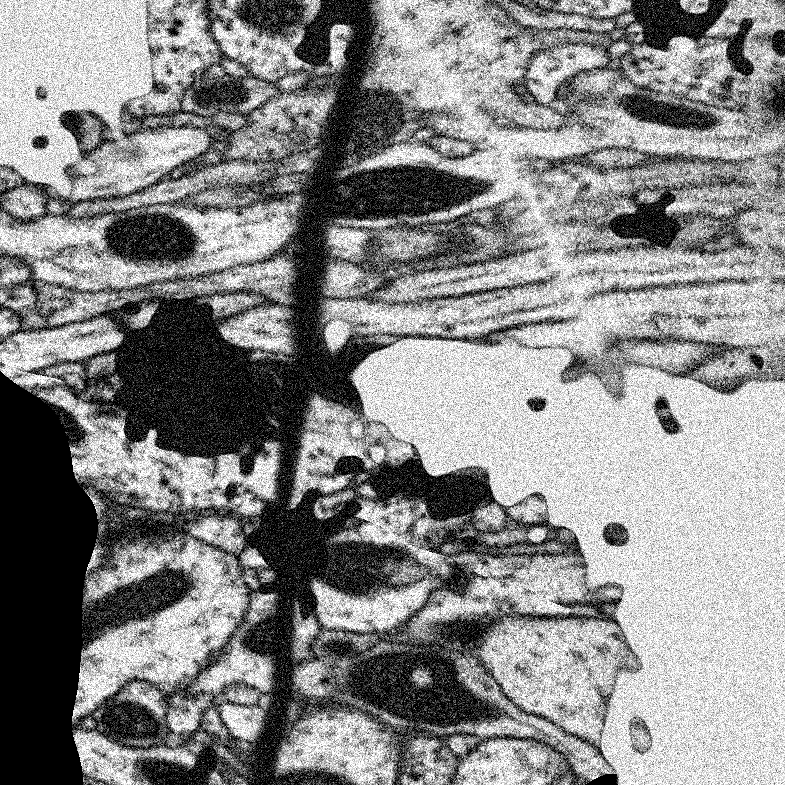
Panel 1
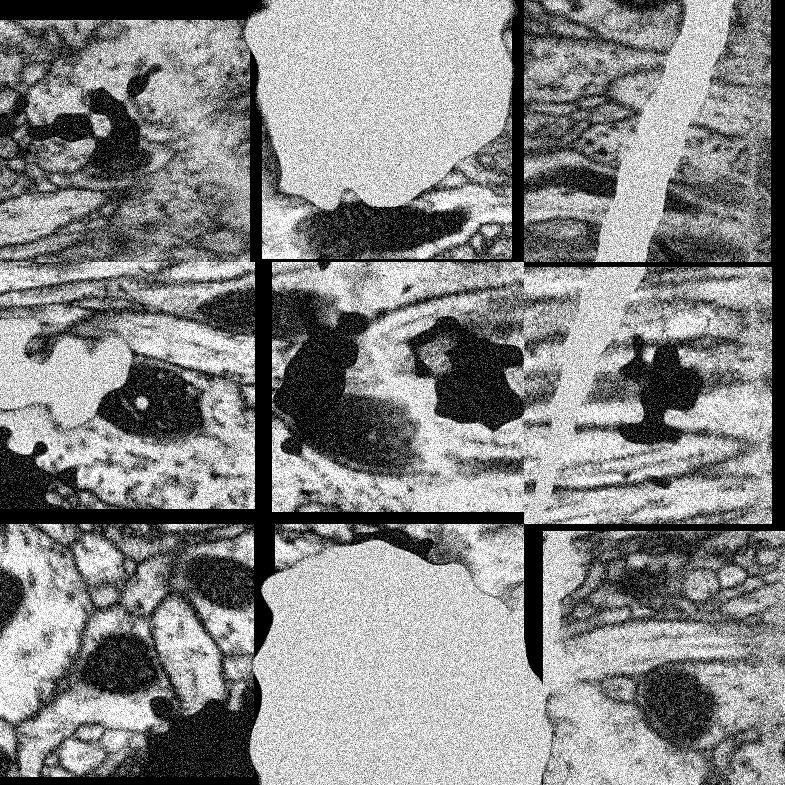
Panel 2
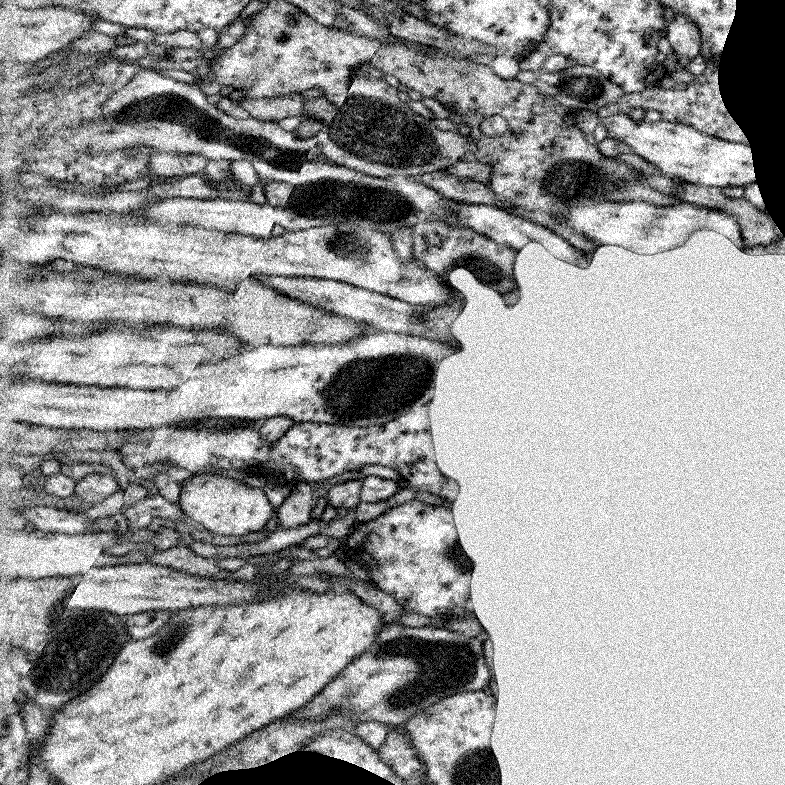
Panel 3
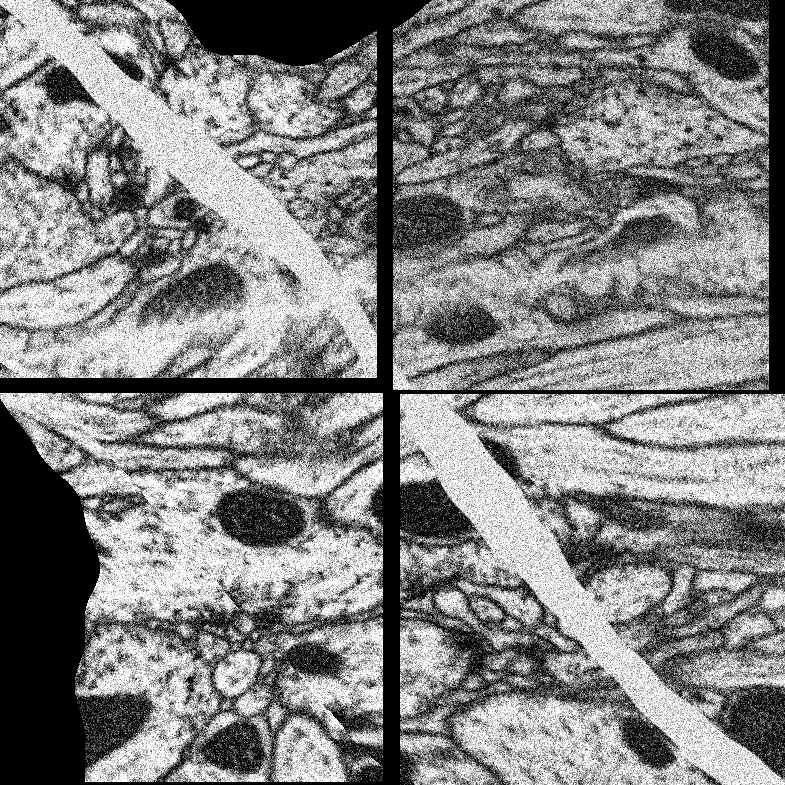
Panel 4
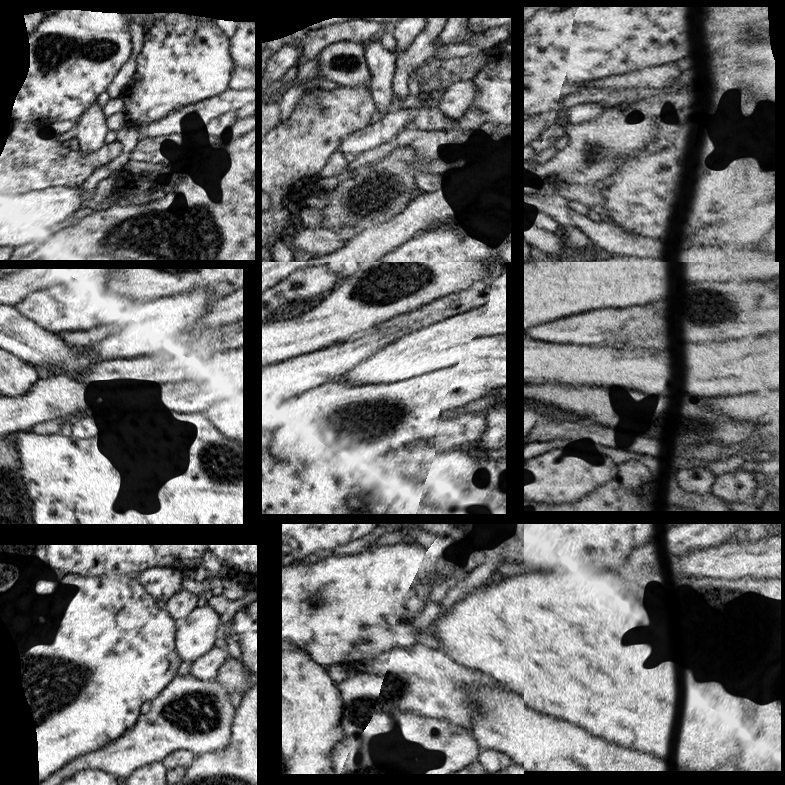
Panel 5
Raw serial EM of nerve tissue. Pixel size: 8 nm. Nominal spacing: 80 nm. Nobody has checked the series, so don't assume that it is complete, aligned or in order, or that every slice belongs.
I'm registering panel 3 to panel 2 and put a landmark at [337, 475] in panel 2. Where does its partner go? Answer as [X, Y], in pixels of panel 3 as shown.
[376, 436]

